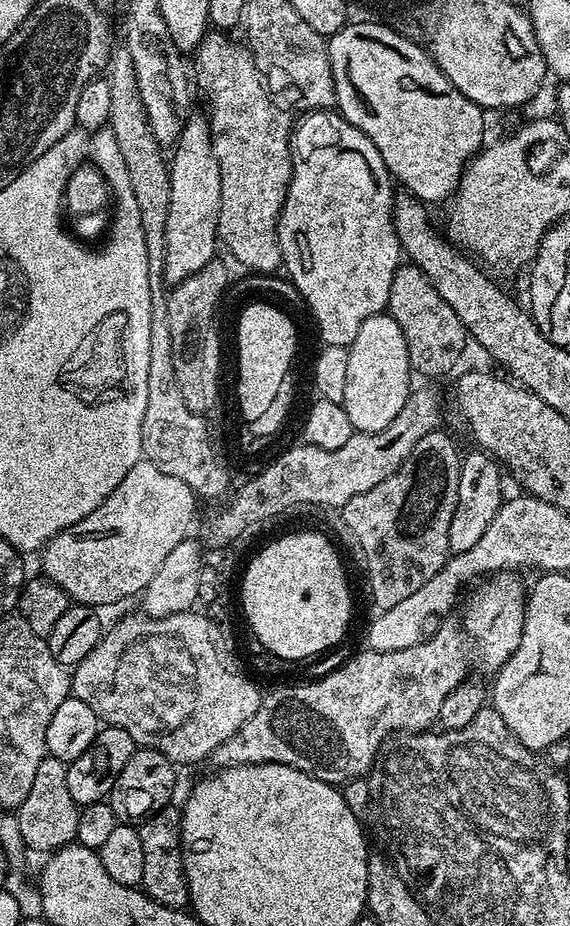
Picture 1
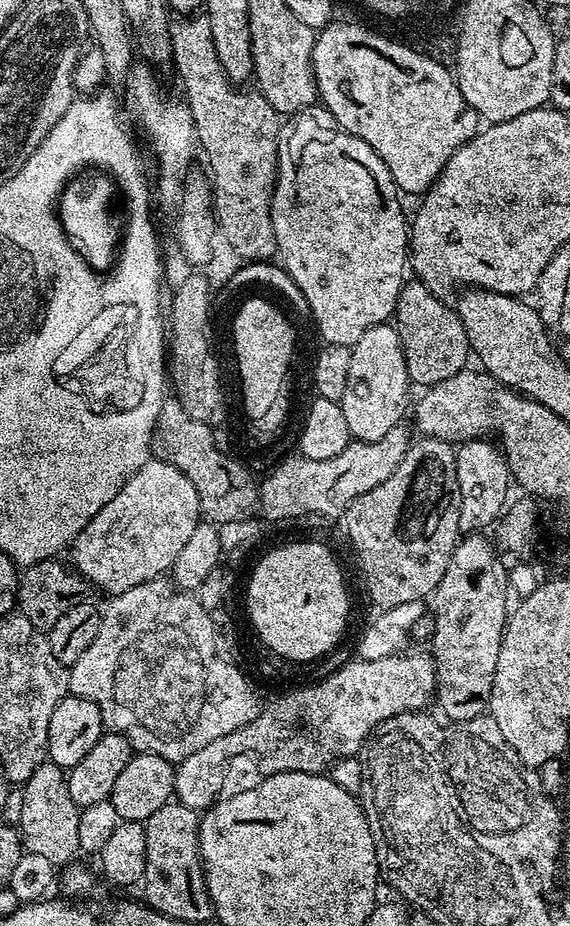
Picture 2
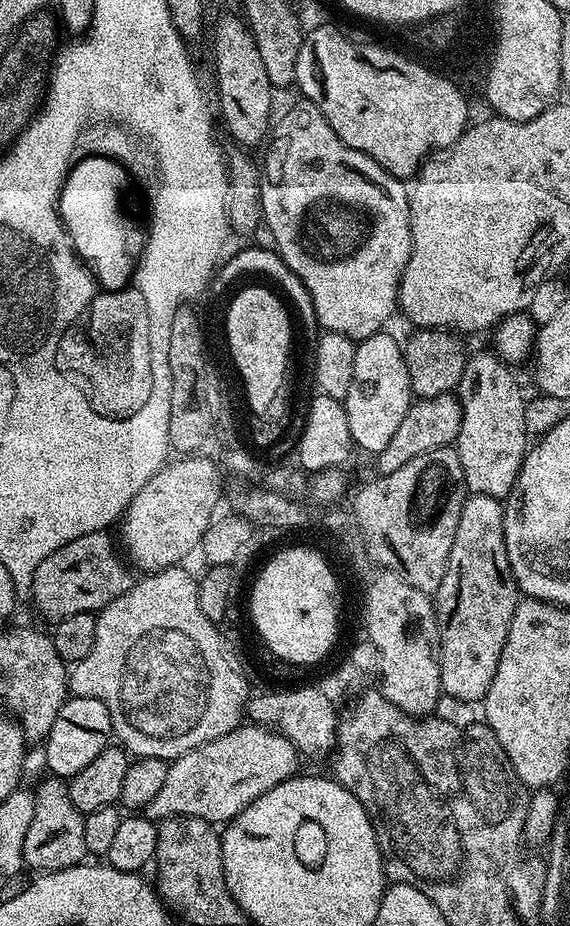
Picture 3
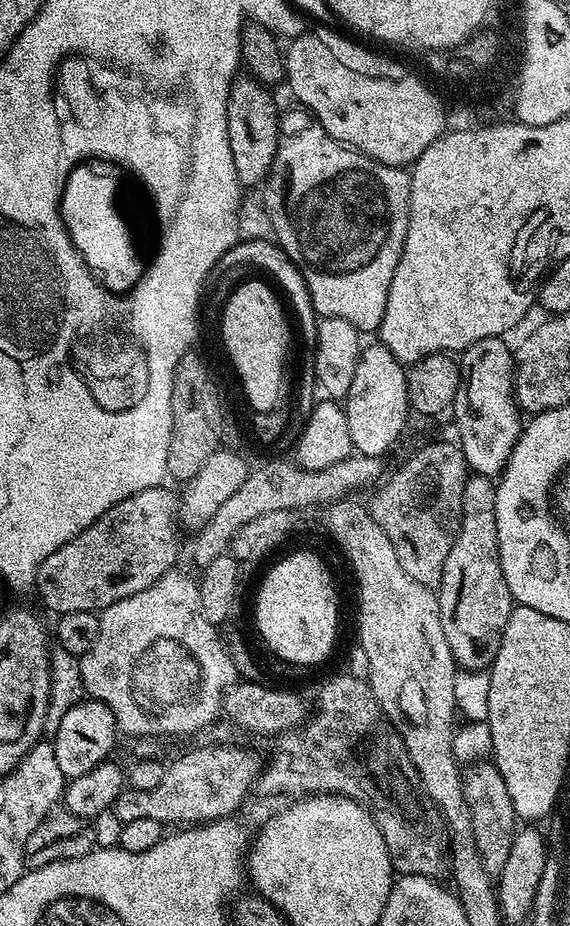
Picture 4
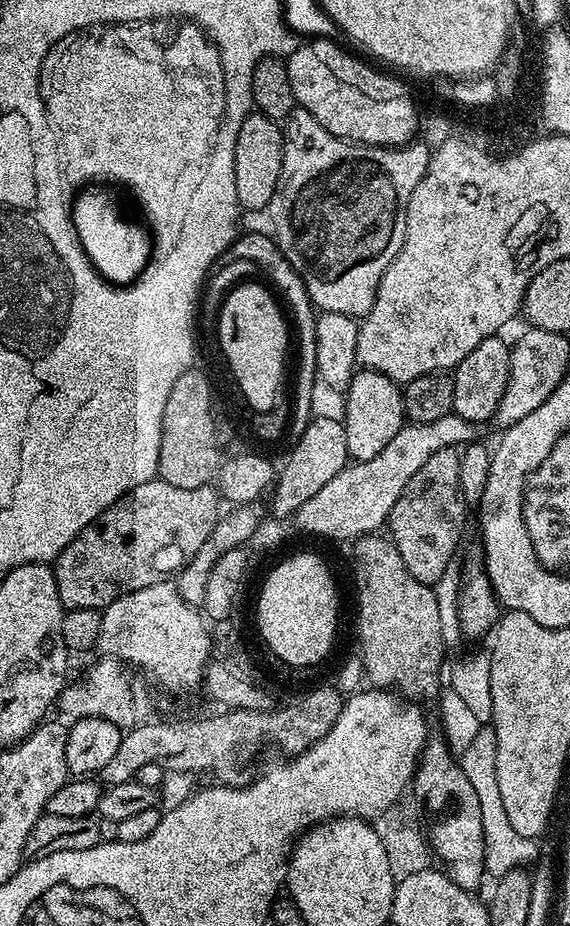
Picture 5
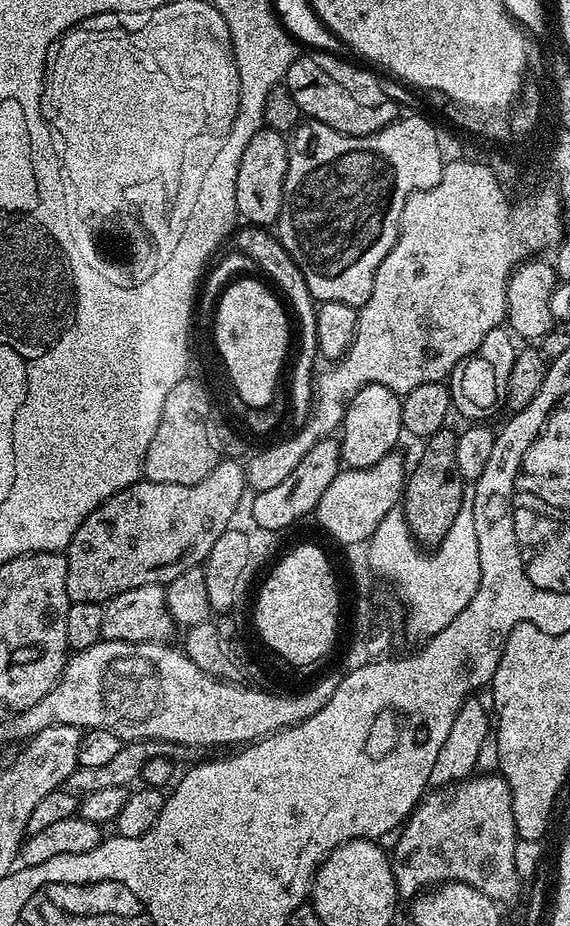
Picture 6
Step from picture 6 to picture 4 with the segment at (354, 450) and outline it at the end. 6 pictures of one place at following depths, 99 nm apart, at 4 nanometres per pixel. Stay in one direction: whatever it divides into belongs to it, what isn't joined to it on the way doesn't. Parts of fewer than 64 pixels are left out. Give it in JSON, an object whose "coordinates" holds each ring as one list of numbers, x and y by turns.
{"coordinates":[[373,342,365,347,358,358,358,370,354,370,354,383,342,401,346,422,350,422,352,447,362,456,383,457,396,444,396,439,408,424,408,374,384,344]]}

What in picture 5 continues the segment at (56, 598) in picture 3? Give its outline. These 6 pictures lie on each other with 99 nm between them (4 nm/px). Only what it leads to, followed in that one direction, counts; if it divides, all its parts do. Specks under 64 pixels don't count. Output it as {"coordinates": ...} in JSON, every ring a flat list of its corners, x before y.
{"coordinates":[[157,478,142,482,142,486,134,486,134,490,118,498,118,502,111,504,98,519,82,529,56,557,54,571,58,582,58,598,64,603,65,609,103,610,120,596,167,581,173,574,179,573,184,564,190,562,194,554,198,554,202,542,210,538,210,530,214,530,222,515,220,503,222,497,212,484,203,484,194,490,182,490]]}

